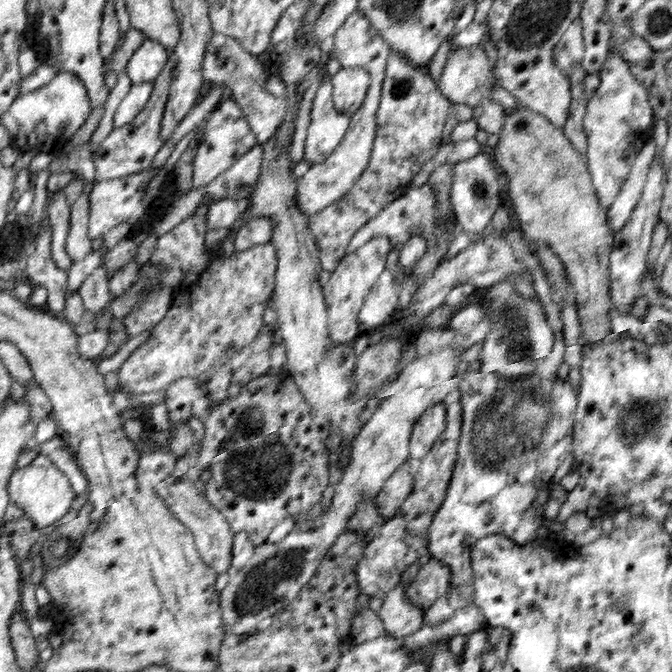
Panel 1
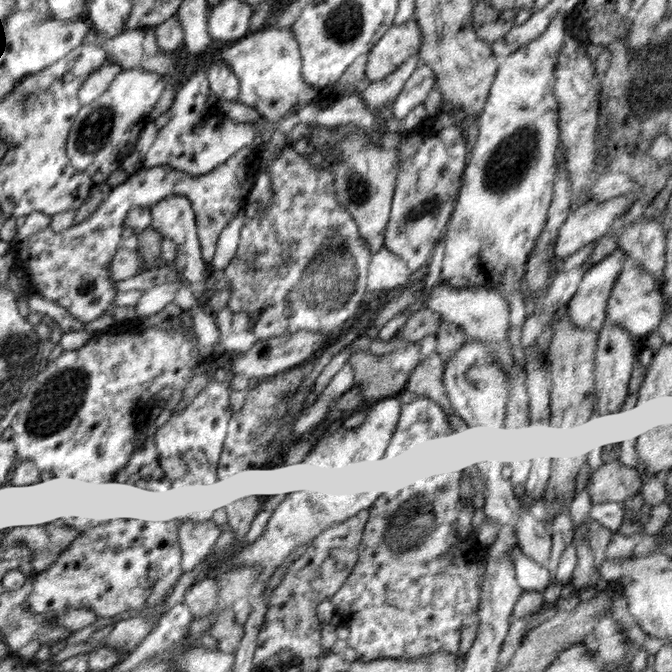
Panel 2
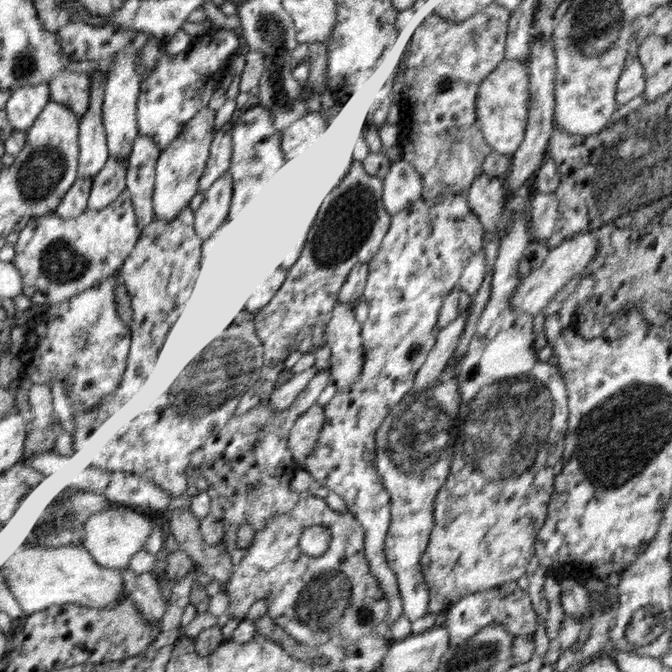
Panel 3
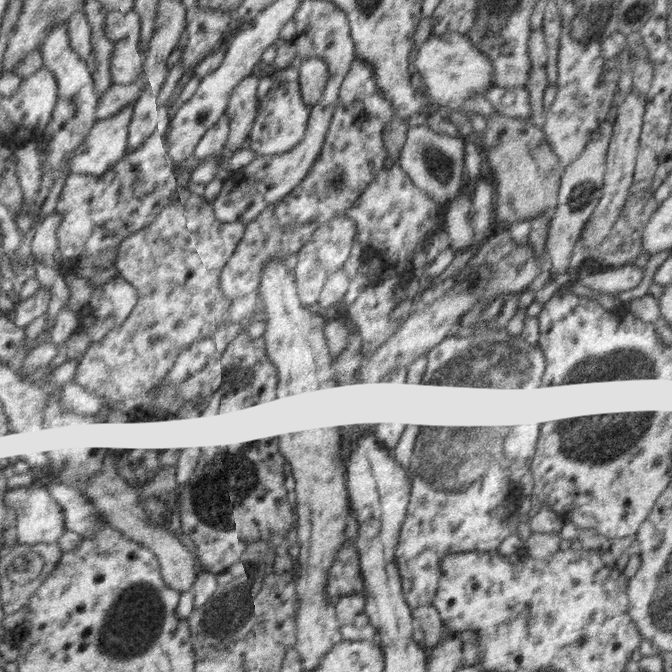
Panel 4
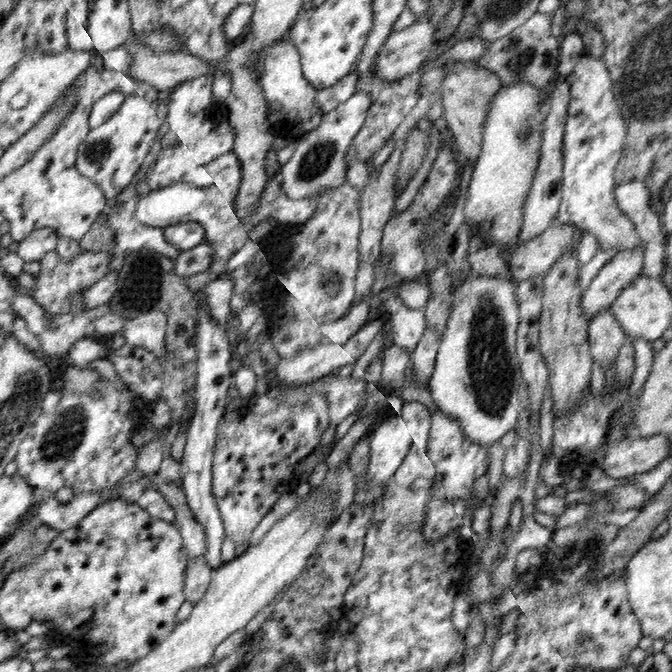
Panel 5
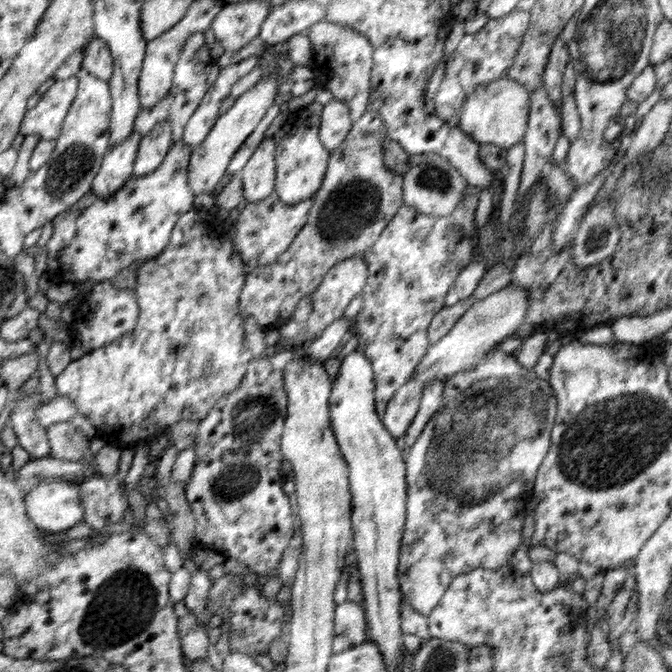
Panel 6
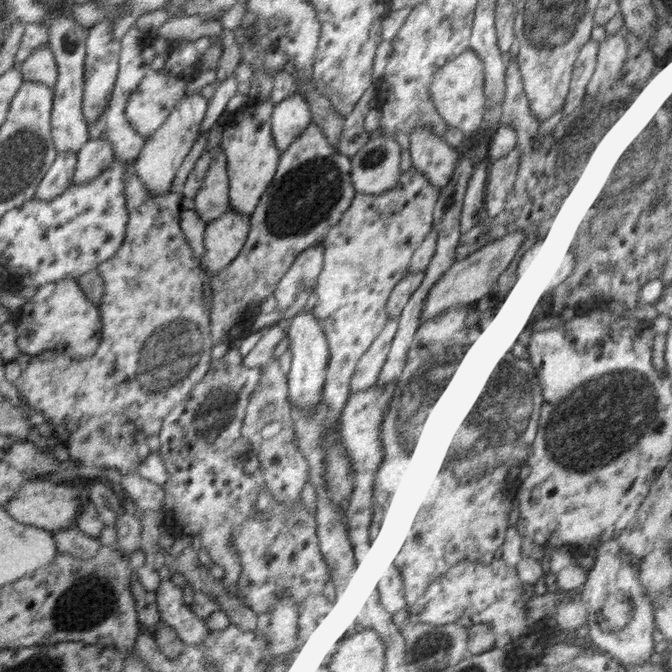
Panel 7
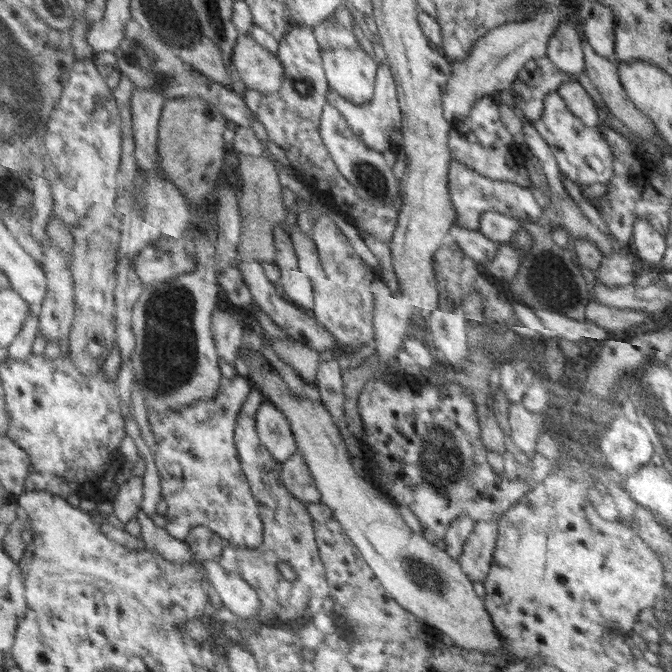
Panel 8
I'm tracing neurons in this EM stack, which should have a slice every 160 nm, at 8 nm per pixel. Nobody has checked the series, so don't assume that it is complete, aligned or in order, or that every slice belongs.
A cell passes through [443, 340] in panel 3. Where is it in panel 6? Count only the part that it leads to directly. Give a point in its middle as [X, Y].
[401, 411]

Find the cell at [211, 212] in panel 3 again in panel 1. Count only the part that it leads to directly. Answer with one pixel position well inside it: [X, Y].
[226, 64]

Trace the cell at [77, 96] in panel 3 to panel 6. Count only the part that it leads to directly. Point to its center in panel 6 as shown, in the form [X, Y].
[99, 59]

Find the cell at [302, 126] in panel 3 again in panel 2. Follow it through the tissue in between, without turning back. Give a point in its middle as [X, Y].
[346, 19]

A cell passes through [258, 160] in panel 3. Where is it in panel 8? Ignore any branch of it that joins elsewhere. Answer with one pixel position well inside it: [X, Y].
[378, 122]

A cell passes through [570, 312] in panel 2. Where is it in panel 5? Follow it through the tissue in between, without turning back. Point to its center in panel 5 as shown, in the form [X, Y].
[623, 269]

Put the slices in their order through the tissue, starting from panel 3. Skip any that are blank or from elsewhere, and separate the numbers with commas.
3, 7, 6, 4, 1, 8, 5, 2

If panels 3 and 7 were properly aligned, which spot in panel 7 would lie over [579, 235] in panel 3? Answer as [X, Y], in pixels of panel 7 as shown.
[532, 211]

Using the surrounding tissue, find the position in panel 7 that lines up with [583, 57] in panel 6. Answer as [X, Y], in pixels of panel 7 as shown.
[529, 26]

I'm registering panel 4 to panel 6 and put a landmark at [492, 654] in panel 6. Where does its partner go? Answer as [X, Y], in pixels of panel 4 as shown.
[497, 637]

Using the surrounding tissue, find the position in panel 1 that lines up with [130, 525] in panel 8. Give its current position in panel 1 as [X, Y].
[569, 527]

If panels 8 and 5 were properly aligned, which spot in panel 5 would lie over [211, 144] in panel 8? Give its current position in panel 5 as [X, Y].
[464, 132]

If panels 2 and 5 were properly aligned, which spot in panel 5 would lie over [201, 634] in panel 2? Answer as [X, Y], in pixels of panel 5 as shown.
[206, 637]

